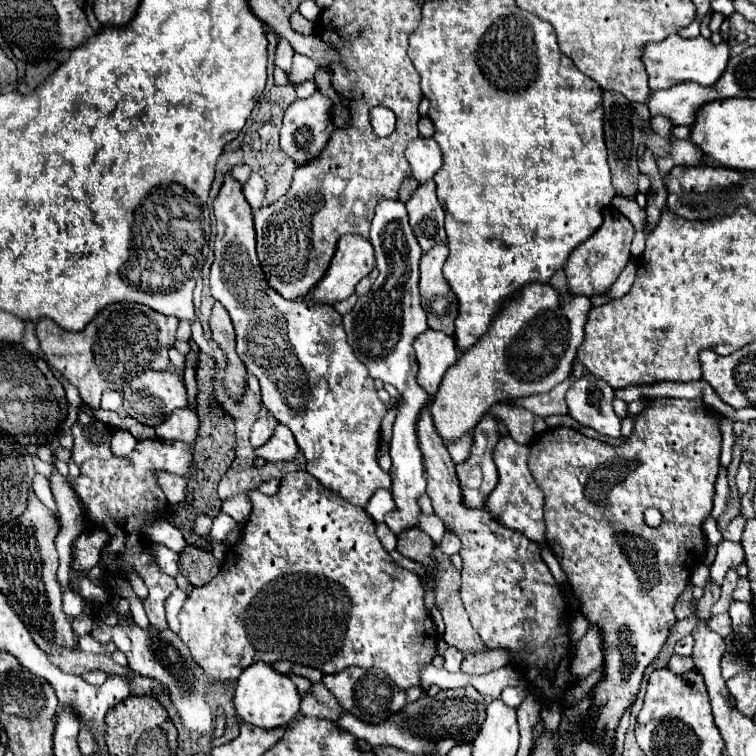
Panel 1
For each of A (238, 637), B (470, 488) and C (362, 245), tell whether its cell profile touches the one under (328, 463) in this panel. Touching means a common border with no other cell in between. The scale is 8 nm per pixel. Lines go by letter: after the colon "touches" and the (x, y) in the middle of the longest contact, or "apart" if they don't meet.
A: touches (332, 490)
B: apart
C: touches (317, 303)

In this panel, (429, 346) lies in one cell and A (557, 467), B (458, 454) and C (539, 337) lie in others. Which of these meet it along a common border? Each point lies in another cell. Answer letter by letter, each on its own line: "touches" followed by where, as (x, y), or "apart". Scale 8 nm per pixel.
A: apart
B: apart
C: touches (445, 373)

